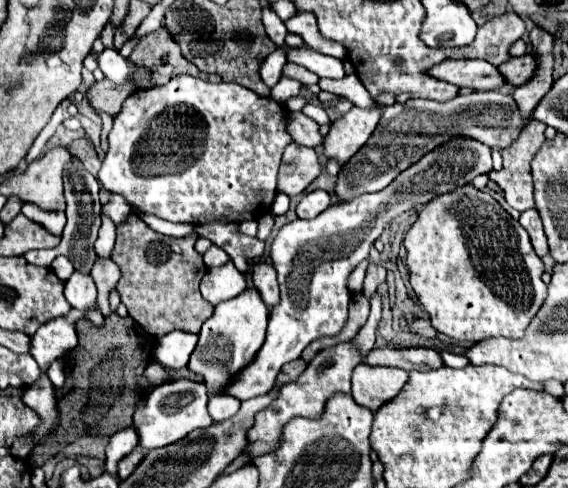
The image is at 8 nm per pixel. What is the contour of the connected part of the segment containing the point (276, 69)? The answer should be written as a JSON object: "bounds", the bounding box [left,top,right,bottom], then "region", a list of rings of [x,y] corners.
{"bounds":[260,49,286,87],"region":[[[276,49],[272,55],[268,55],[268,59],[264,59],[264,63],[260,63],[260,77],[268,87],[274,87],[278,83],[284,65],[286,65],[284,49]]]}

